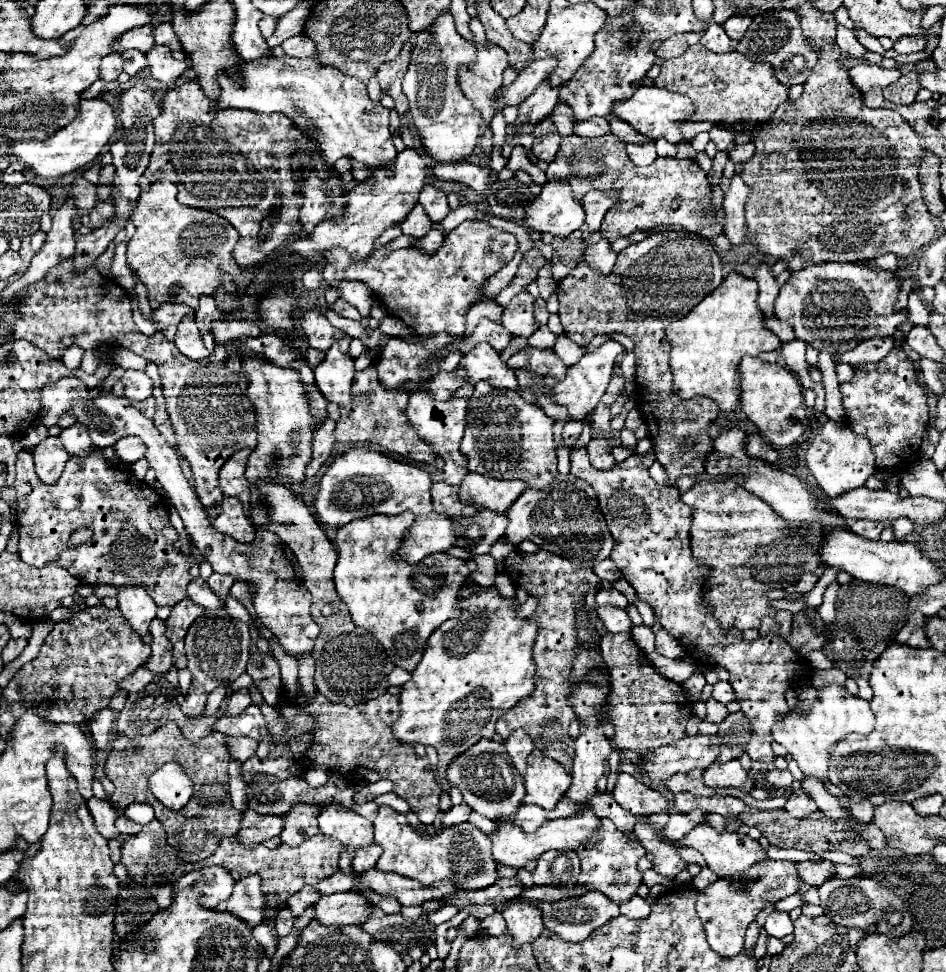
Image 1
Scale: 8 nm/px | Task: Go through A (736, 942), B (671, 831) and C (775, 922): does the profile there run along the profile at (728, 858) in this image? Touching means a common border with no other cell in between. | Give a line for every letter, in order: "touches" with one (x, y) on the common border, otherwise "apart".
A: touches (744, 871)
B: touches (681, 836)
C: apart

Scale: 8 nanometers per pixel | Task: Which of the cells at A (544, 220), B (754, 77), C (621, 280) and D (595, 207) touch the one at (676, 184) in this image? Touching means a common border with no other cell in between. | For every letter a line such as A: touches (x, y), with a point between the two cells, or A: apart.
A: touches (569, 187)
B: apart
C: touches (697, 234)
D: touches (604, 194)

